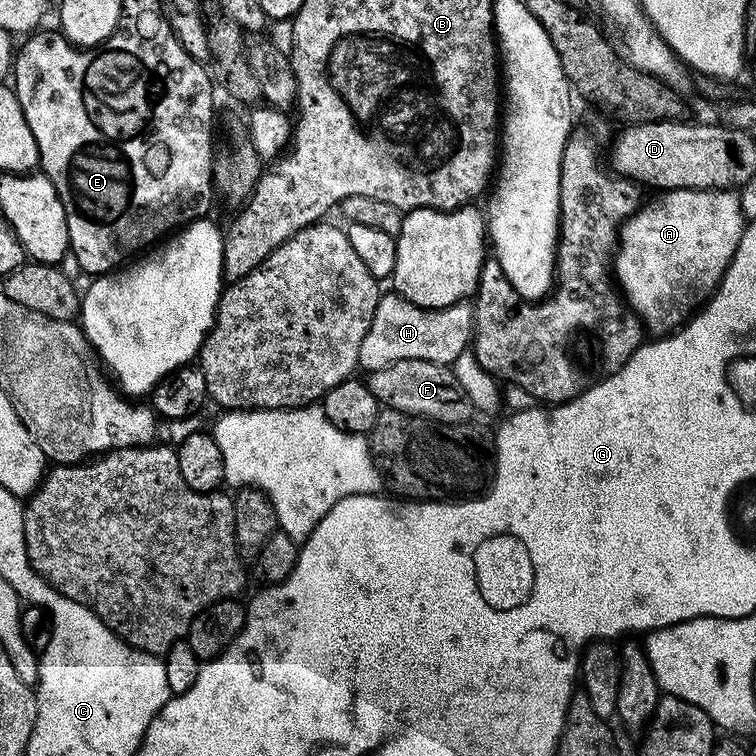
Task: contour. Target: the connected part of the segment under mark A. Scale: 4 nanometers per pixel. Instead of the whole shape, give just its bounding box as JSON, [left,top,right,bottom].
[614,188,746,338]

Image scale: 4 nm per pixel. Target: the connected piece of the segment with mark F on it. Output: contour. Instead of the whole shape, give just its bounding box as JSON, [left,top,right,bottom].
[366,360,474,424]

